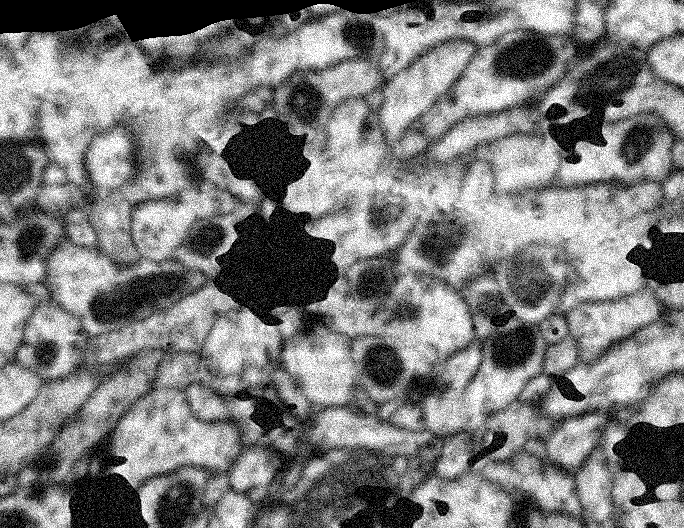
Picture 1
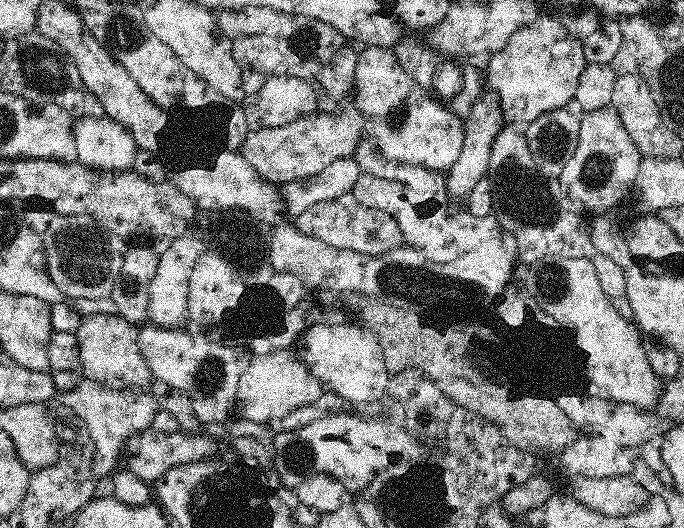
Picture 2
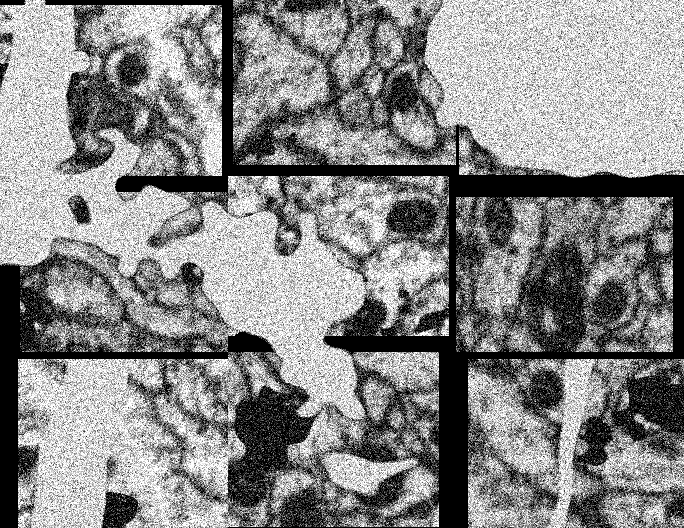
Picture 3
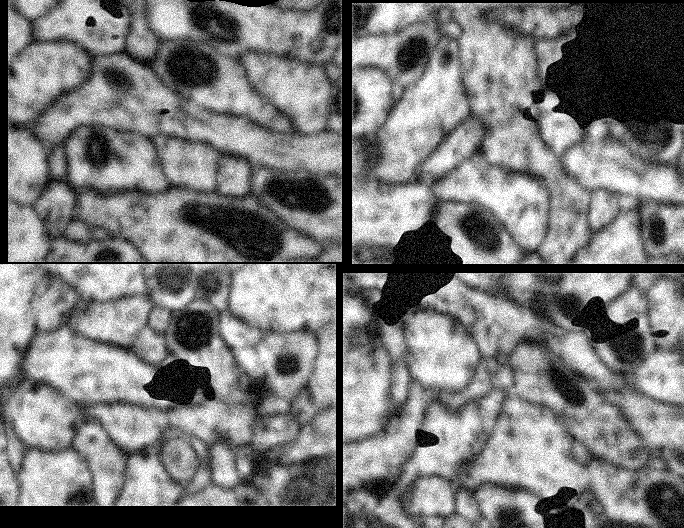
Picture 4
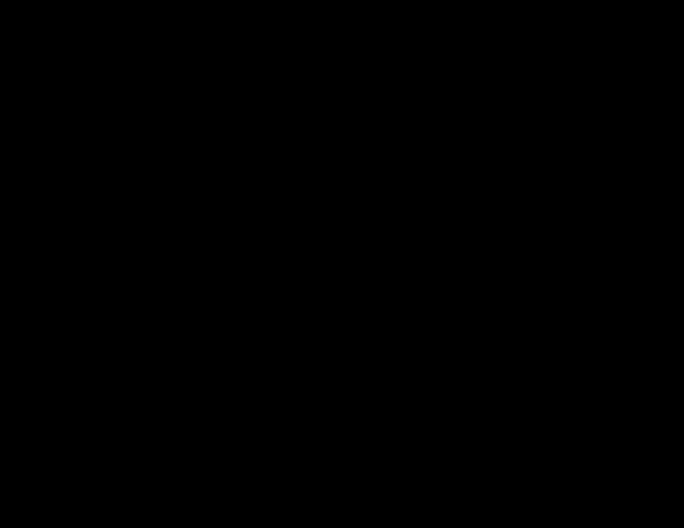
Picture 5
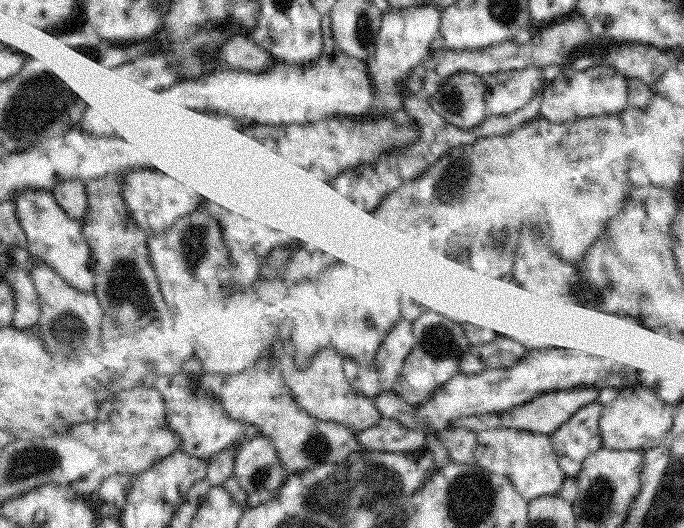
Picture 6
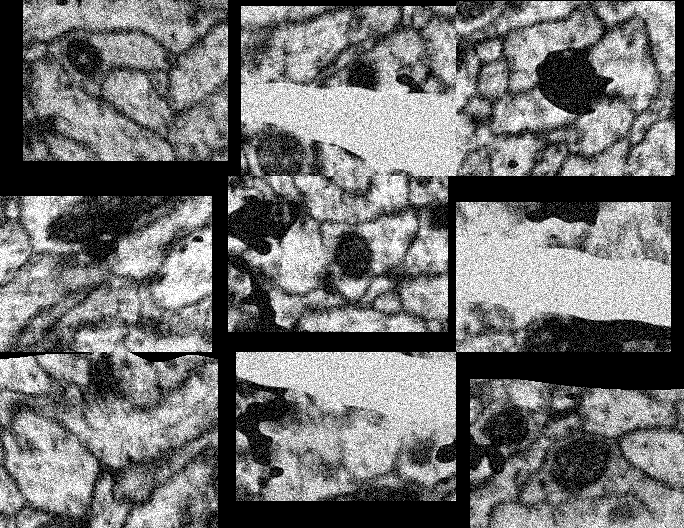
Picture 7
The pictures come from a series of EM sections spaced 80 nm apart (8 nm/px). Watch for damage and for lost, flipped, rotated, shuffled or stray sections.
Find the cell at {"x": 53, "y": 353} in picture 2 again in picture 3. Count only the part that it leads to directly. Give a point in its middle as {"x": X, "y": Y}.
{"x": 357, "y": 109}

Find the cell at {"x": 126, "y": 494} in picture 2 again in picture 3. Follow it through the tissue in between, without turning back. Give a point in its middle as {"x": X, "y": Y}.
{"x": 377, "y": 395}

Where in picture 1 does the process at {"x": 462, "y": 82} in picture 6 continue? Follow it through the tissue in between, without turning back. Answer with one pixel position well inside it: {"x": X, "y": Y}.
{"x": 477, "y": 183}

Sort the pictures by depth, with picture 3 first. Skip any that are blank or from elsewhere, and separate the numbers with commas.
3, 6, 4, 1, 7, 2

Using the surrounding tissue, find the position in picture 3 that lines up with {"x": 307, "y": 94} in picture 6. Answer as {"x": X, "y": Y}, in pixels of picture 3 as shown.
{"x": 622, "y": 464}

